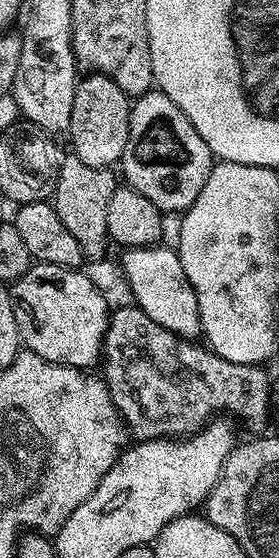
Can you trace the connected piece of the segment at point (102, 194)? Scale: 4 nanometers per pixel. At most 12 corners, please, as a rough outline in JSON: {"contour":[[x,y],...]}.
{"contour":[[59,162],[54,212],[87,260],[112,240],[109,167]]}

